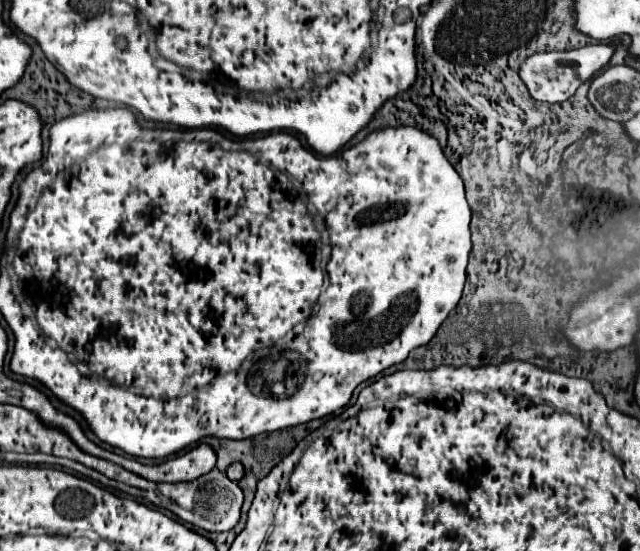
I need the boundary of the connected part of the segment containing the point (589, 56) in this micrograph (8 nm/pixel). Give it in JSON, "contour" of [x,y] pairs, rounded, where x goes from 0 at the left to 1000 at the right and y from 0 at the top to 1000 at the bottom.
{"contour":[[[916,82],[897,93],[859,93],[859,96],[834,96],[831,103],[825,103],[816,118],[813,118],[813,143],[819,147],[819,154],[825,158],[828,172],[838,183],[847,187],[878,187],[888,183],[897,165],[919,147],[922,140],[928,140],[928,132],[934,132],[941,122],[947,122],[947,114],[953,111],[959,96],[959,85],[953,82]]]}

